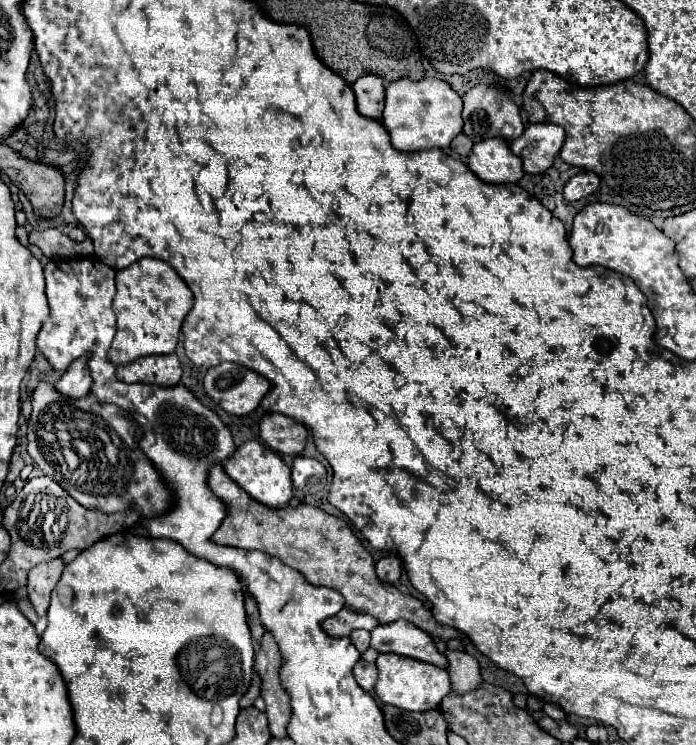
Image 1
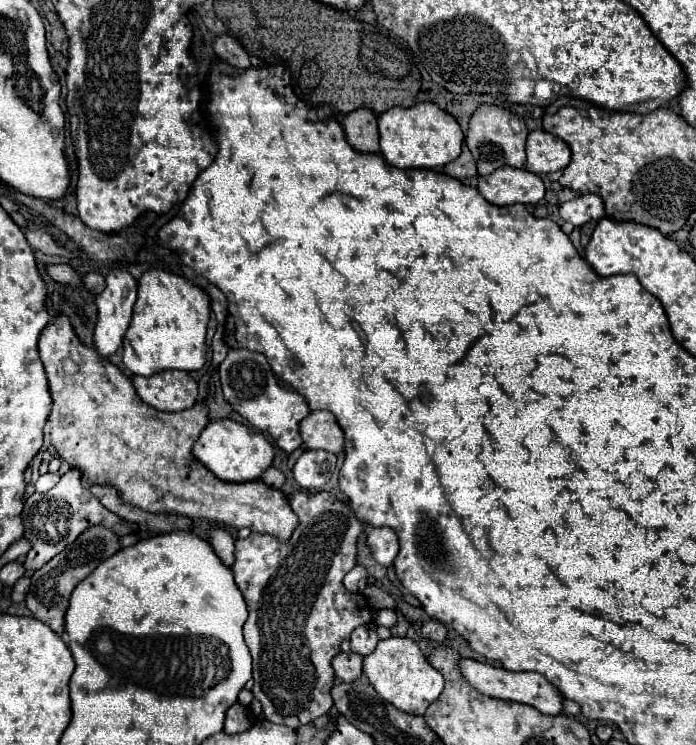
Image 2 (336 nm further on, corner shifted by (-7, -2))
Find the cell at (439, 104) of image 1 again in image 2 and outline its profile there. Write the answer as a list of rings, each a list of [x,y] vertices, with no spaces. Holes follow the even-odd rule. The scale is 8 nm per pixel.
[[[424,101],[414,107],[396,107],[388,109],[378,119],[380,127],[380,151],[390,165],[398,169],[438,169],[460,155],[464,133],[458,121],[440,109],[432,101]]]

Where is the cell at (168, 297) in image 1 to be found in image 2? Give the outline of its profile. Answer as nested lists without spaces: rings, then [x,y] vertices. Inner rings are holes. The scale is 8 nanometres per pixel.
[[[162,269],[142,273],[138,279],[138,299],[132,323],[124,335],[124,367],[142,377],[150,377],[164,369],[198,371],[206,357],[208,317],[208,297],[196,285]]]

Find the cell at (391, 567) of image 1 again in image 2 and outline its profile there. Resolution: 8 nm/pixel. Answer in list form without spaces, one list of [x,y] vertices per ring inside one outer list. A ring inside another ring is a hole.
[[[388,527],[372,529],[368,535],[368,547],[372,551],[372,557],[384,567],[394,565],[394,557],[398,555],[398,549],[400,549],[396,533]]]

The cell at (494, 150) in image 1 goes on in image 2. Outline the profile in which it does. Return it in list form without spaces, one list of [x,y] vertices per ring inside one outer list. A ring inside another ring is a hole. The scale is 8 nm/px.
[[[504,165],[492,171],[488,177],[478,175],[478,191],[492,205],[526,205],[538,203],[544,197],[544,183],[536,173]]]

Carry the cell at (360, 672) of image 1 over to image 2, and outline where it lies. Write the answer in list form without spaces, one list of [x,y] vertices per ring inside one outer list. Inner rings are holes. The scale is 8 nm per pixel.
[[[338,653],[336,659],[332,659],[332,667],[340,681],[354,683],[362,675],[362,661],[364,657],[356,653]]]

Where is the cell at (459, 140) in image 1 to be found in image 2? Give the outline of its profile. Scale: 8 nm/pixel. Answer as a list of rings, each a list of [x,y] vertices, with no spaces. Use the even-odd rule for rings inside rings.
[[[466,145],[462,147],[460,157],[444,167],[444,173],[450,175],[450,177],[456,177],[456,179],[466,179],[466,177],[476,177],[476,175],[478,175],[478,173],[476,173],[474,157],[472,157],[472,153],[466,149]]]

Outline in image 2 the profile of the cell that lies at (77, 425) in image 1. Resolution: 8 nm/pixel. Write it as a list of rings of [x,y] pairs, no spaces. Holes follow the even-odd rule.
[[[64,315],[56,317],[46,325],[46,329],[40,333],[38,349],[46,369],[50,395],[54,401],[48,417],[50,443],[58,451],[58,457],[66,461],[70,467],[78,469],[82,477],[88,477],[88,481],[110,481],[108,485],[116,485],[124,503],[130,503],[154,515],[166,513],[184,515],[190,519],[208,519],[224,529],[248,527],[254,533],[274,535],[278,541],[286,541],[288,537],[292,537],[292,531],[300,519],[292,511],[290,501],[282,491],[268,487],[264,481],[220,481],[212,471],[208,471],[202,463],[194,459],[192,445],[198,441],[200,433],[210,423],[210,411],[206,401],[198,401],[192,409],[184,409],[180,413],[156,411],[150,405],[144,405],[144,401],[140,401],[140,397],[136,395],[130,379],[124,377],[116,365],[112,365],[108,359],[100,361],[92,347],[84,347],[78,341],[68,317]],[[62,359],[72,359],[78,365],[78,373],[74,377],[64,375],[60,367]]]

